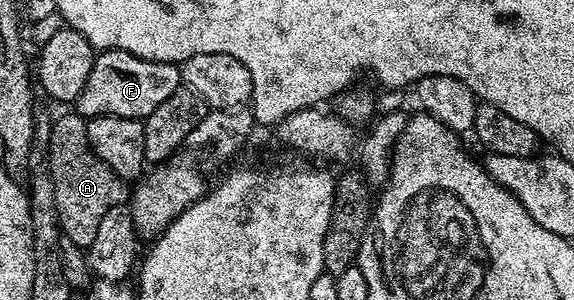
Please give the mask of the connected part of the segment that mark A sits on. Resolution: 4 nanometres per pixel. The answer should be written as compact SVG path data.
M75 113L64 115L61 119L57 118L52 124L48 142L48 168L54 181L56 212L60 214L60 229L63 238L69 239L75 247L87 249L98 234L98 224L102 222L102 217L106 217L110 209L123 207L129 202L129 184L120 179L118 173L114 173L114 169L110 169L110 165L106 165L106 161L98 157L98 153L94 153L88 136L88 124L84 116Z

